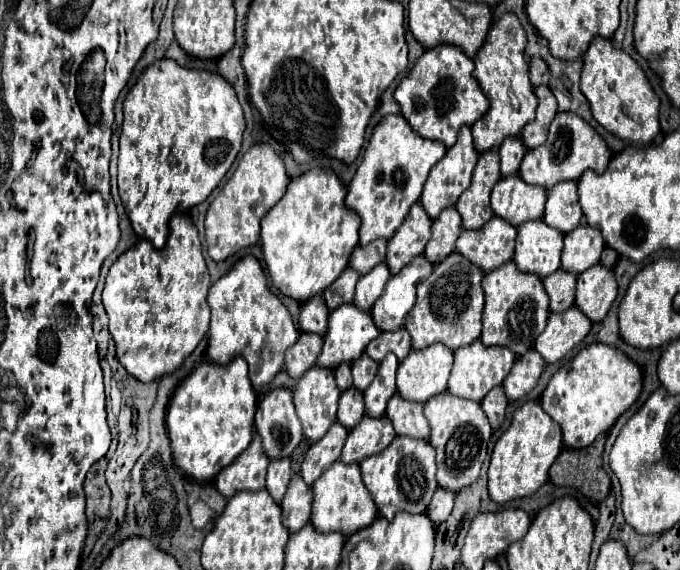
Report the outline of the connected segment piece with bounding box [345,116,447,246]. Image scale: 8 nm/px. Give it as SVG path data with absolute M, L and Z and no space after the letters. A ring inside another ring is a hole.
M387 116L375 126L365 158L357 168L345 198L345 206L359 214L359 244L365 246L377 238L389 240L401 226L409 208L421 198L429 170L445 156L445 146L435 140L421 140L413 134L403 116Z

